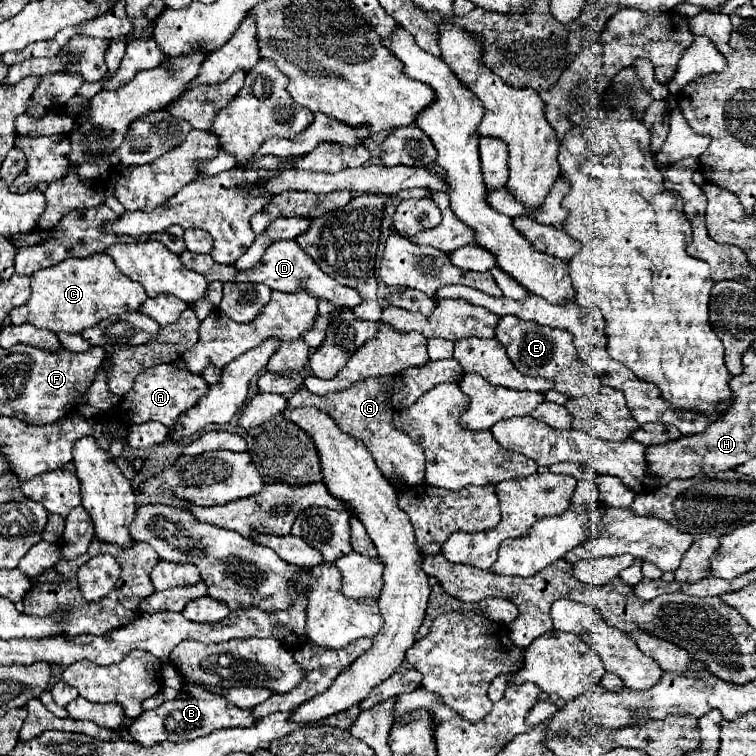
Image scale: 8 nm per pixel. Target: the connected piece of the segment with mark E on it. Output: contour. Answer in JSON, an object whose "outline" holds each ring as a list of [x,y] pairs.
{"outline":[[[503,316],[497,324],[495,338],[505,346],[511,362],[519,372],[523,372],[525,376],[541,376],[547,380],[555,380],[555,388],[567,394],[569,398],[595,394],[601,388],[599,378],[591,372],[591,368],[587,368],[587,364],[583,364],[583,360],[579,360],[571,342],[571,334],[567,330],[541,326],[537,322],[527,322],[517,316]]]}

